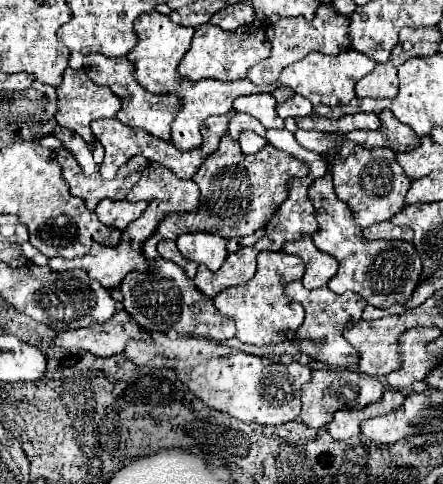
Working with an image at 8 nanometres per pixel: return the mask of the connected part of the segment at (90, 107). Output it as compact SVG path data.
M66 69L64 71L64 81L62 85L56 89L58 95L58 113L56 113L56 121L60 127L66 127L70 131L76 131L82 139L86 139L88 143L92 141L92 129L90 123L94 119L102 119L102 117L116 117L116 113L120 111L120 99L118 95L114 95L110 91L110 87L98 87L84 69Z

